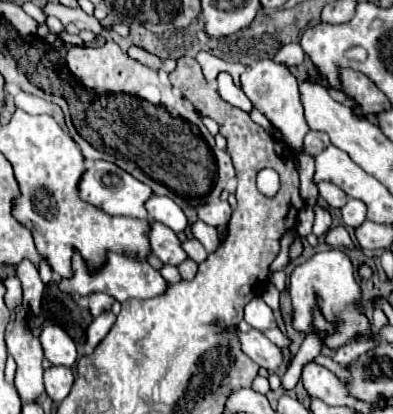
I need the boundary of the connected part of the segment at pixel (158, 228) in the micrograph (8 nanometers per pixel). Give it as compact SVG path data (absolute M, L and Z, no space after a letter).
M153 222L151 224L151 232L149 232L149 240L151 240L151 248L153 248L153 254L165 262L165 264L173 264L173 266L179 266L181 262L185 262L189 256L185 254L185 250L181 248L181 240L177 238L177 234L159 224L159 222Z

